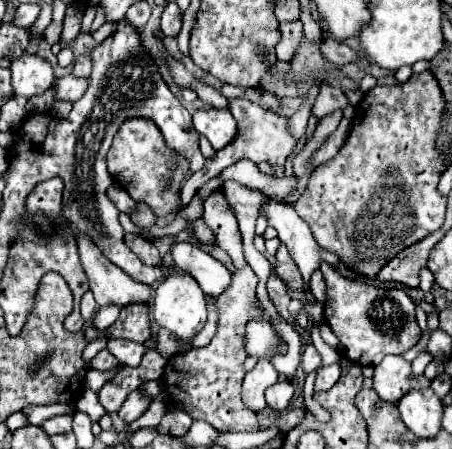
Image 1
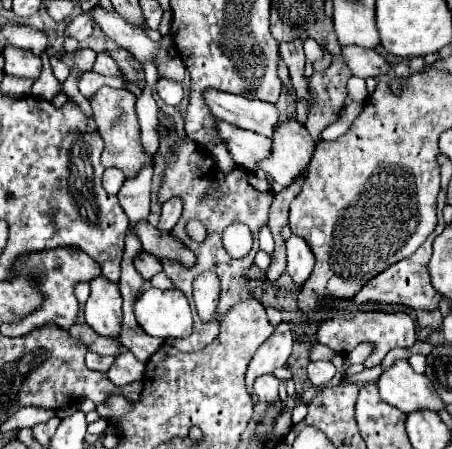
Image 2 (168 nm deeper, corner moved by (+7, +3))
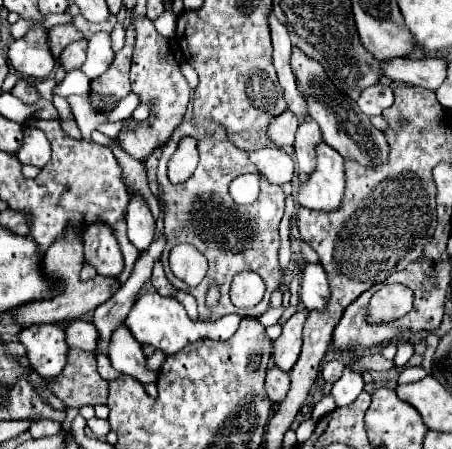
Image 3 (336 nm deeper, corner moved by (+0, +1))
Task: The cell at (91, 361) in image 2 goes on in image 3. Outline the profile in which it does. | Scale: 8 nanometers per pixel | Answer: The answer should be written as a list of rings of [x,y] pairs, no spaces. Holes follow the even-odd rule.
[[[103,352],[97,354],[97,370],[99,370],[99,374],[101,374],[105,380],[115,380],[115,378],[121,376],[121,374],[111,366],[107,354],[103,354]]]

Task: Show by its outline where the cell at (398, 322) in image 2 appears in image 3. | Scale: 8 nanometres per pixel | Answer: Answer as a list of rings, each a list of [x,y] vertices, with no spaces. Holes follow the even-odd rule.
[[[397,342],[397,354],[395,354],[393,364],[397,368],[403,368],[411,356],[413,356],[413,344],[411,342]]]

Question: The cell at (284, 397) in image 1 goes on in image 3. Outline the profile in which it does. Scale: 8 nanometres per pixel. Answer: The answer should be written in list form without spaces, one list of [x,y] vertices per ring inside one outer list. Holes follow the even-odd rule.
[[[269,368],[265,378],[265,392],[273,404],[279,404],[289,390],[289,374],[279,368]]]

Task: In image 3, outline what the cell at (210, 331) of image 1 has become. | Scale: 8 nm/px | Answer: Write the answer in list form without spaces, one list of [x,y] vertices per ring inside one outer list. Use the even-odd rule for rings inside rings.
[[[181,122],[175,128],[175,134],[171,134],[171,142],[167,142],[167,146],[163,148],[163,156],[159,160],[159,168],[157,168],[159,200],[161,200],[161,208],[163,208],[163,222],[165,222],[165,234],[167,234],[167,246],[161,254],[161,264],[165,266],[167,280],[175,288],[189,290],[195,296],[195,300],[199,304],[199,320],[203,320],[203,322],[237,312],[237,308],[229,300],[229,286],[231,286],[233,276],[239,274],[241,270],[257,272],[267,286],[265,298],[255,308],[247,310],[247,316],[261,316],[263,312],[267,312],[271,308],[269,296],[281,284],[283,272],[277,262],[277,252],[279,252],[279,244],[281,244],[279,222],[285,212],[285,194],[283,194],[281,186],[269,184],[259,174],[259,178],[261,178],[259,198],[253,204],[239,206],[229,196],[229,184],[241,174],[259,174],[259,170],[255,170],[255,166],[249,162],[247,152],[235,148],[227,140],[225,128],[217,122],[203,122],[199,126],[193,126],[191,122]],[[183,136],[191,136],[197,140],[199,166],[195,168],[193,176],[189,180],[185,180],[183,184],[171,184],[167,178],[167,162],[173,156],[175,148]],[[179,242],[193,244],[201,254],[205,254],[205,258],[209,262],[209,270],[207,270],[203,282],[195,288],[187,288],[185,282],[177,280],[175,274],[169,270],[169,262],[167,262],[169,252]],[[211,282],[217,282],[221,288],[221,302],[214,311],[205,308],[205,290],[209,288]]]

